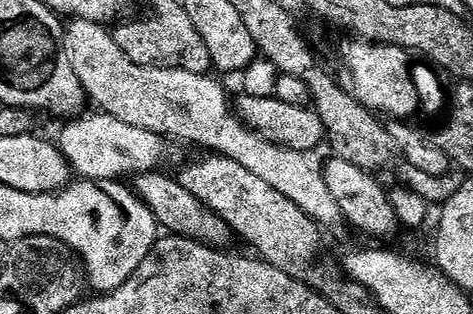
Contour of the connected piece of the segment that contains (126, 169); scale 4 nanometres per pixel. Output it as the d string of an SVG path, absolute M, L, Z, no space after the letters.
M84 114L64 122L63 132L57 138L59 152L80 180L119 181L124 178L122 175L131 177L136 173L158 171L164 166L162 163L172 147L164 136L149 133L149 129L125 125L125 121L117 121L117 117L112 115L94 114Z

